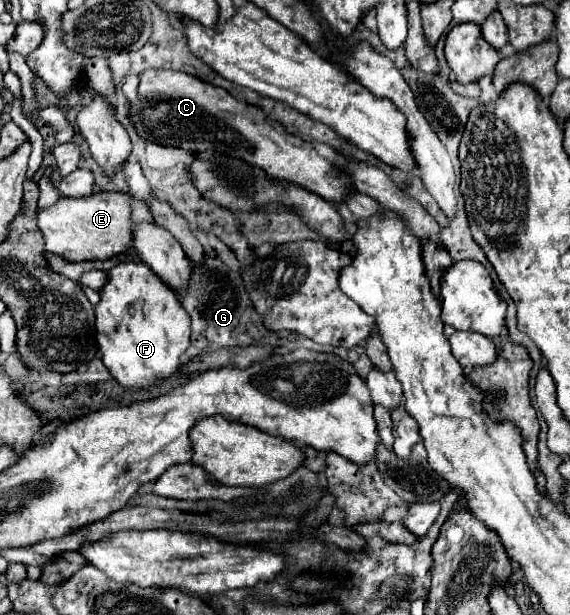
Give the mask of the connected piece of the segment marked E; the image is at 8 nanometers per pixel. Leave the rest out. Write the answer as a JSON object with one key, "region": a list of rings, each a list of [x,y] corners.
{"region":[[[102,191],[90,197],[62,197],[56,205],[38,213],[38,227],[44,233],[46,249],[62,255],[66,261],[112,259],[132,247],[134,225],[128,193]]]}

